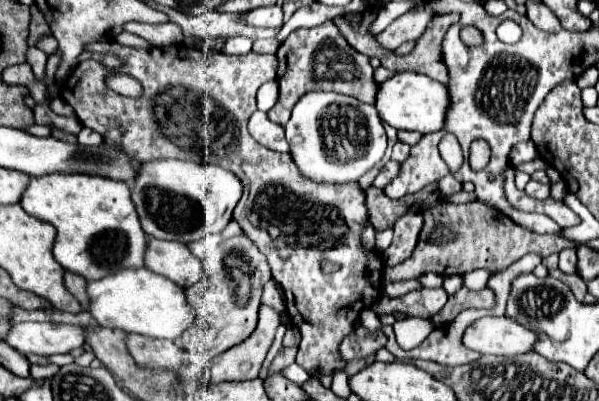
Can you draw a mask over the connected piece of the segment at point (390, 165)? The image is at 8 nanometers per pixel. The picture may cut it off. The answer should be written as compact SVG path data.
M390 160L390 162L386 162L384 164L384 168L380 170L380 174L376 176L376 180L374 180L374 186L376 188L380 188L380 190L384 190L396 176L398 176L398 170L400 170L400 162L394 162L394 160Z

